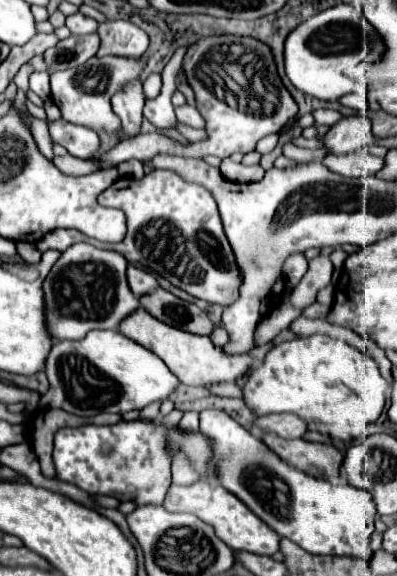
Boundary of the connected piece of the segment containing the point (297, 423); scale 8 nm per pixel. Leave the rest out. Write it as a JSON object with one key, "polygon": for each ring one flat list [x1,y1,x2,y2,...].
{"polygon":[[277,413,277,415,259,417,255,423,255,433,259,433,259,431,273,431,279,437,295,439,295,437,303,437,307,433,307,423,303,419,299,419,299,415]]}

